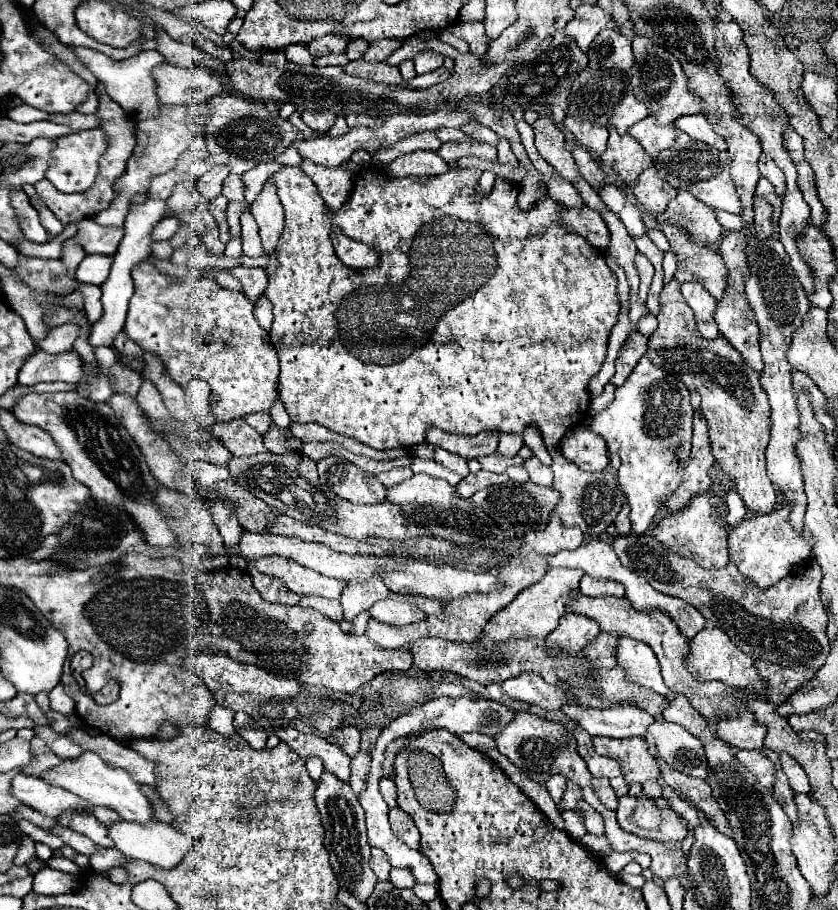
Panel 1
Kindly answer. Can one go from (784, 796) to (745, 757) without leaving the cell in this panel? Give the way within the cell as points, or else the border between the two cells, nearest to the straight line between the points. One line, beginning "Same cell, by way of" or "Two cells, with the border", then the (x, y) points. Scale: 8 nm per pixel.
Two cells, with the border (761, 751), (767, 758), (769, 758), (769, 760), (773, 763), (774, 766), (774, 782), (773, 787), (771, 788)

